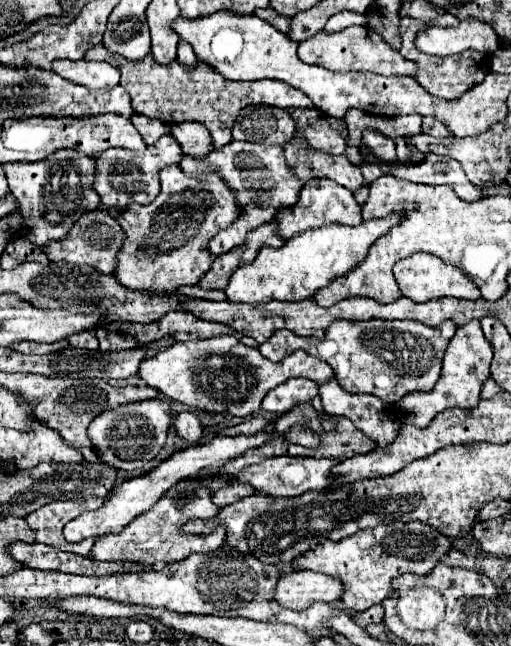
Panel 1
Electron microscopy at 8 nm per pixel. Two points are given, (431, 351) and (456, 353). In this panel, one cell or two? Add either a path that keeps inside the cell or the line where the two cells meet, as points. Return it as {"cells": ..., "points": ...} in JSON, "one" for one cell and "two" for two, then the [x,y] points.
{"cells":"two","points":[[394,405],[406,393],[429,391],[434,388],[441,375],[446,349],[452,337],[456,334],[457,328]]}

